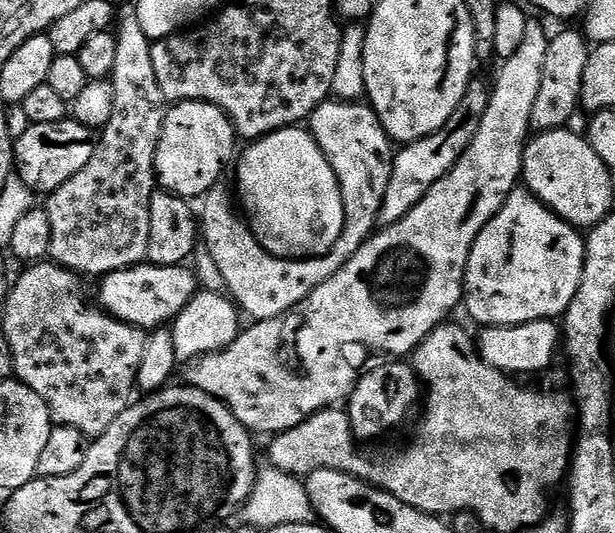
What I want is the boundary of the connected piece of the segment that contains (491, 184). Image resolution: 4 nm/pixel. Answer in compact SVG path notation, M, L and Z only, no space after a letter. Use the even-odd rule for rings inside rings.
M531 21L528 29L524 29L524 37L520 40L516 53L512 53L512 57L501 60L500 66L502 68L499 69L498 76L492 79L488 109L484 109L484 117L480 121L480 129L476 129L476 137L472 137L468 149L464 149L460 161L456 161L454 168L444 177L440 177L440 181L436 181L436 185L432 185L432 189L428 189L428 193L424 198L400 221L396 221L396 225L383 227L377 233L371 235L370 240L363 247L356 249L356 253L350 258L348 265L344 265L332 277L328 277L328 281L324 281L324 285L312 289L312 293L308 297L304 297L304 301L300 301L300 305L288 309L288 313L284 313L280 317L259 319L251 322L249 324L251 327L247 331L245 328L238 334L236 341L232 341L232 345L228 345L224 351L213 351L211 355L204 355L197 361L187 362L185 364L185 382L189 386L199 387L204 393L216 397L221 403L225 403L229 407L230 412L236 417L236 421L240 421L240 425L244 425L247 431L255 436L270 435L269 437L277 437L282 432L290 431L296 425L300 425L305 419L312 418L316 412L341 404L341 399L342 402L349 400L350 393L353 391L355 383L358 382L360 371L359 368L356 369L350 364L350 359L346 356L346 347L354 347L359 343L360 346L367 347L370 351L379 351L382 357L406 357L413 353L437 327L447 322L453 316L450 314L457 307L459 310L460 304L463 302L466 290L466 266L468 265L468 257L472 253L472 245L476 241L476 237L484 229L484 225L488 225L488 221L492 221L494 214L501 209L506 198L515 191L522 179L522 162L524 161L526 144L532 135L530 130L532 104L540 93L540 80L544 73L544 57L548 54L549 44L550 35L548 31L545 31L537 21Z

